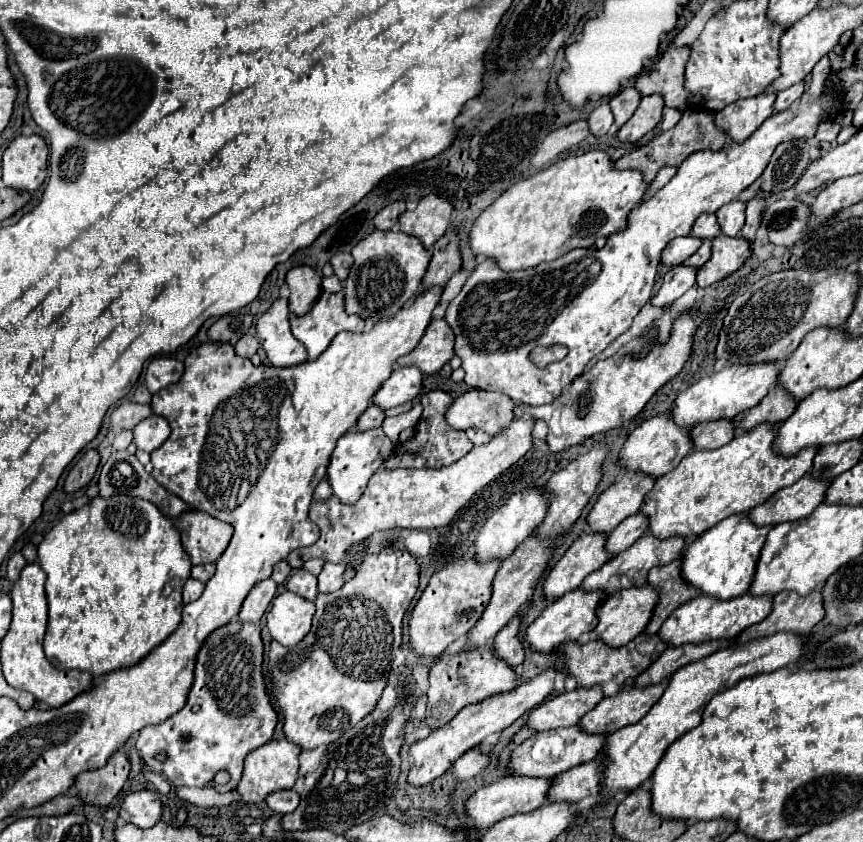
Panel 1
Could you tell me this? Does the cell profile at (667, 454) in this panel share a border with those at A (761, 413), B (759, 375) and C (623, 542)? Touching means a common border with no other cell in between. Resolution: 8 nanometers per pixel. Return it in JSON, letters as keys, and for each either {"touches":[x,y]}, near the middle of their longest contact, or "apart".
{"A":"apart","B":{"touches":[675,421]},"C":"apart"}

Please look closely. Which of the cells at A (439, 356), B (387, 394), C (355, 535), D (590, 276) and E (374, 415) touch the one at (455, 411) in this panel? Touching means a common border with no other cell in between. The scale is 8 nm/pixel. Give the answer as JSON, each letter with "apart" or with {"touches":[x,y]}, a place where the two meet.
{"A":"apart","B":"apart","C":{"touches":[503,429]},"D":{"touches":[495,390]},"E":"apart"}

